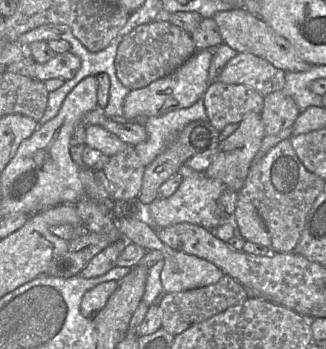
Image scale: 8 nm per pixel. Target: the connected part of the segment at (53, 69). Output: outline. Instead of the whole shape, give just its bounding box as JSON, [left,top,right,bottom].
[26,51,80,82]

